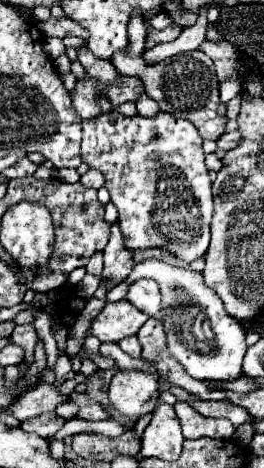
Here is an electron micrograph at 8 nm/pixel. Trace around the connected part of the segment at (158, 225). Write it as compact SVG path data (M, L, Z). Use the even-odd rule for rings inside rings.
M118 111L98 115L82 121L82 161L104 173L104 187L110 191L112 203L120 215L120 231L126 235L126 247L138 249L168 249L176 259L192 263L204 257L210 243L210 219L212 219L212 183L204 163L202 137L198 129L186 121L176 119L170 113L160 113L154 119L124 117Z

